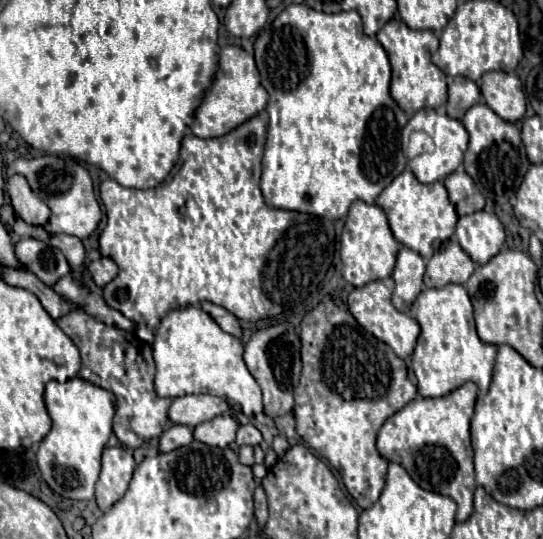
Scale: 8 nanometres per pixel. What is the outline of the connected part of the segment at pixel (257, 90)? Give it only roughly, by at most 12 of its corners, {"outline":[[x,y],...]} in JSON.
{"outline":[[220,49],[192,131],[222,137],[268,107],[254,57]]}

